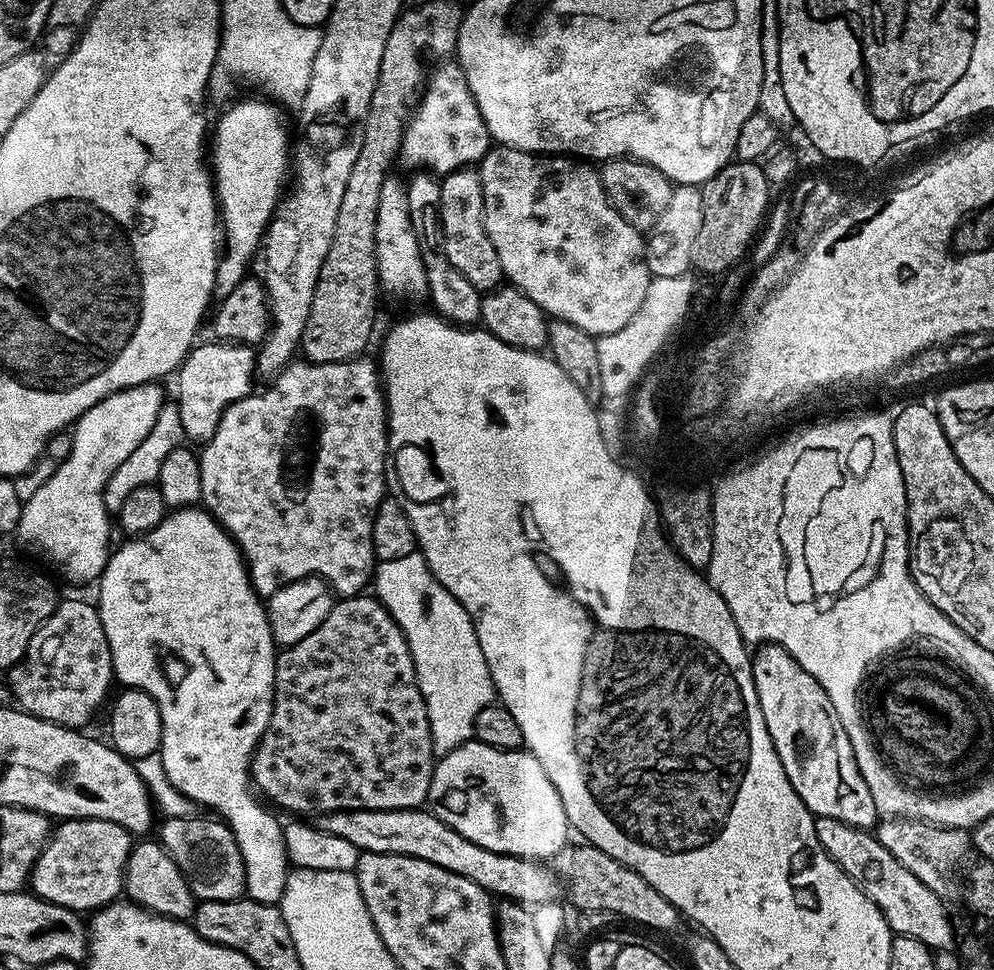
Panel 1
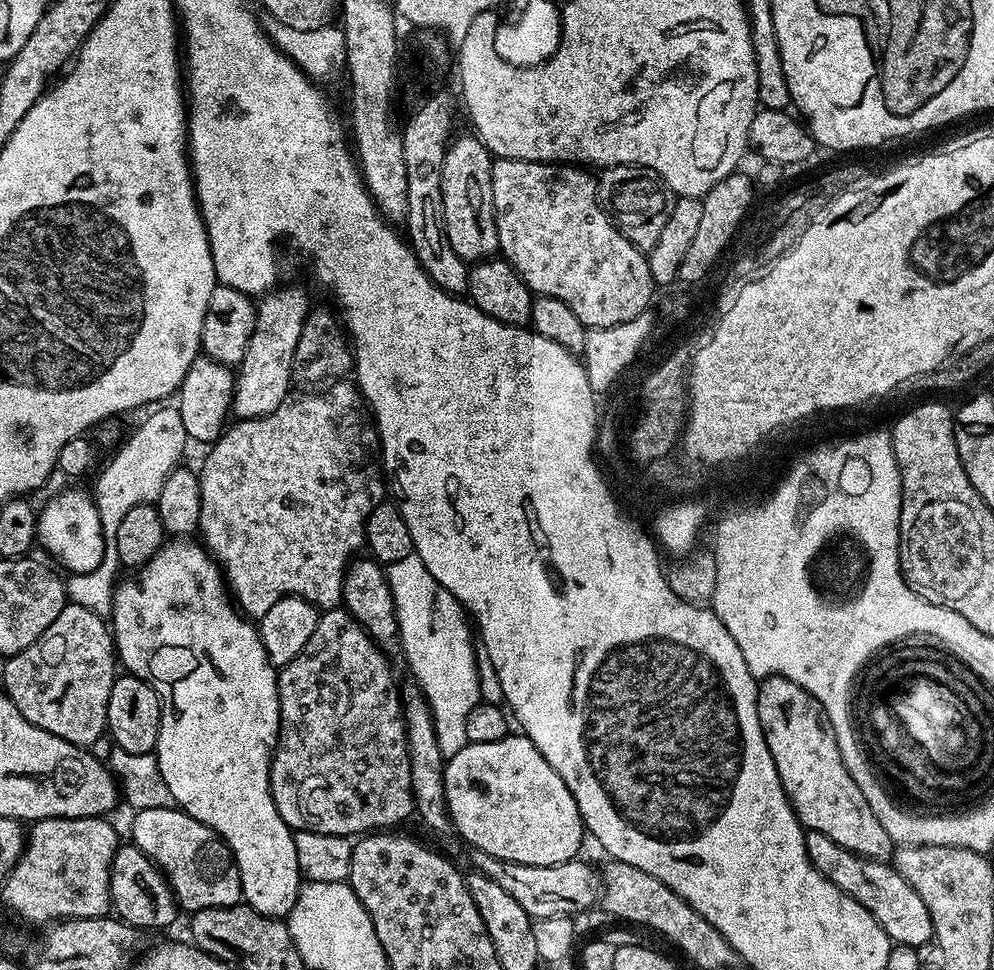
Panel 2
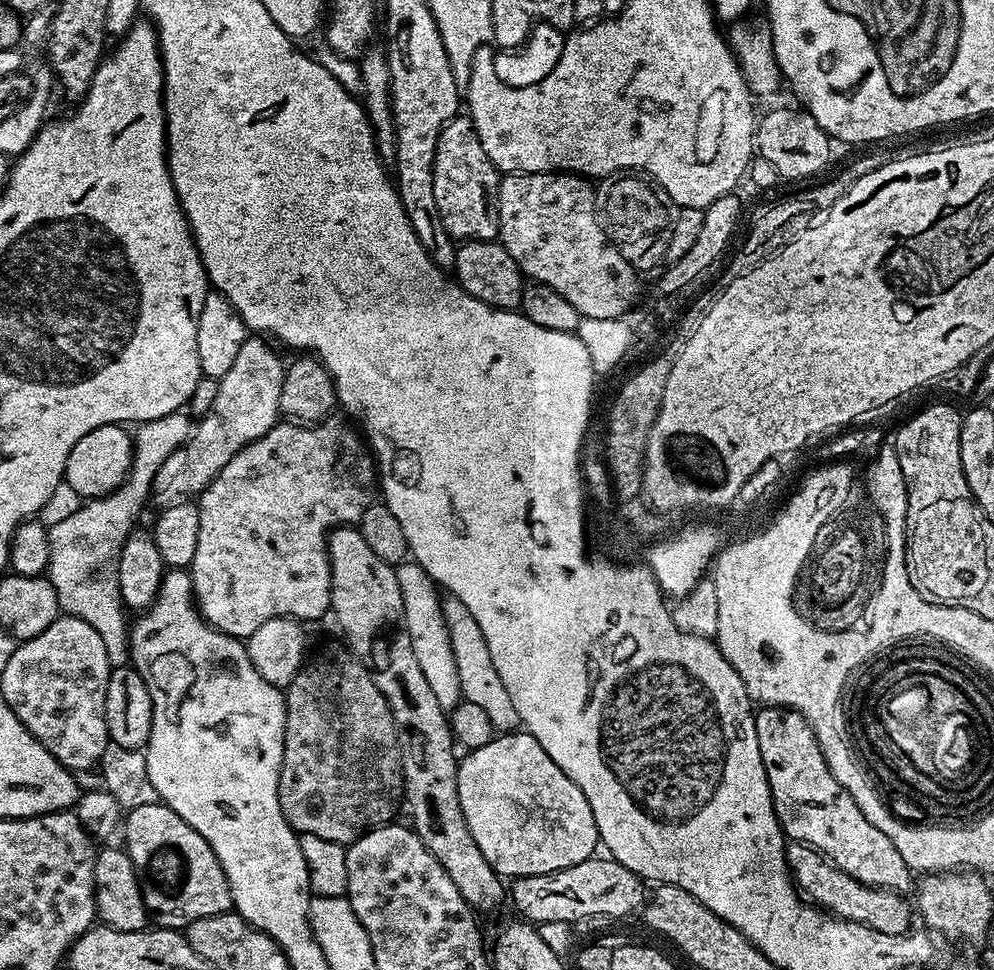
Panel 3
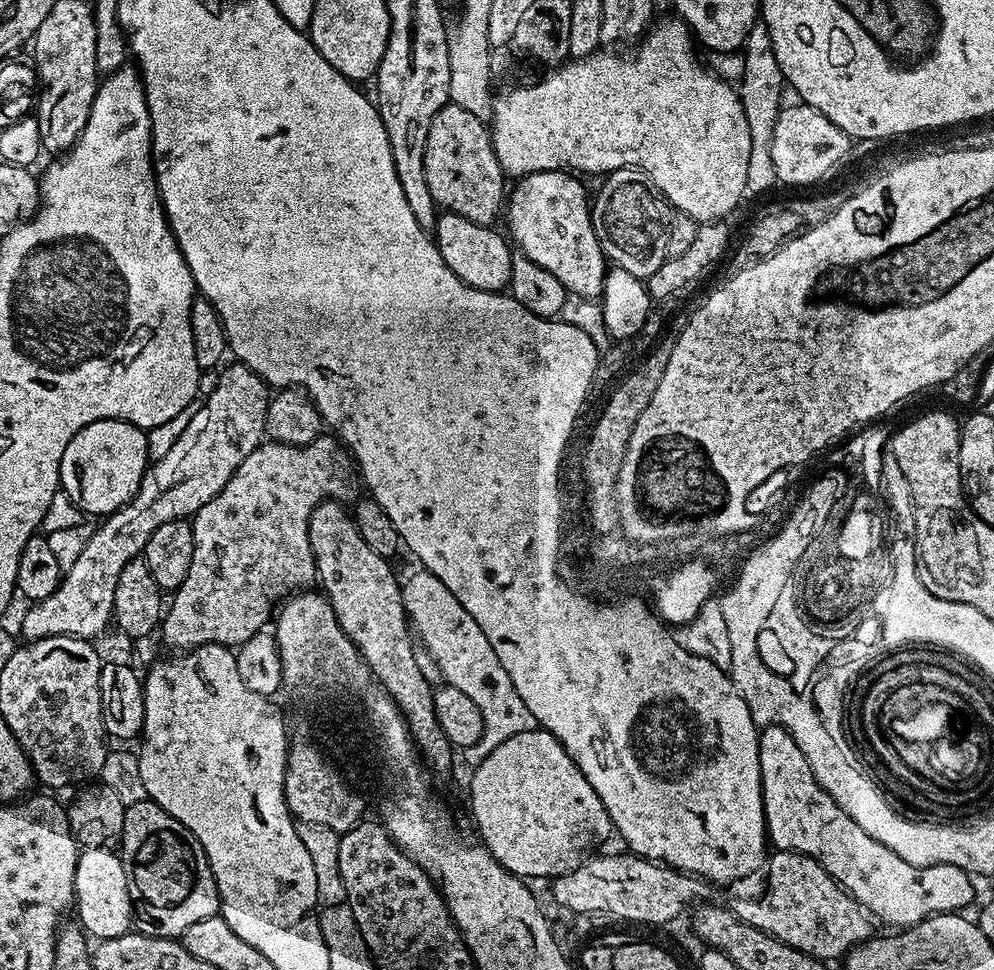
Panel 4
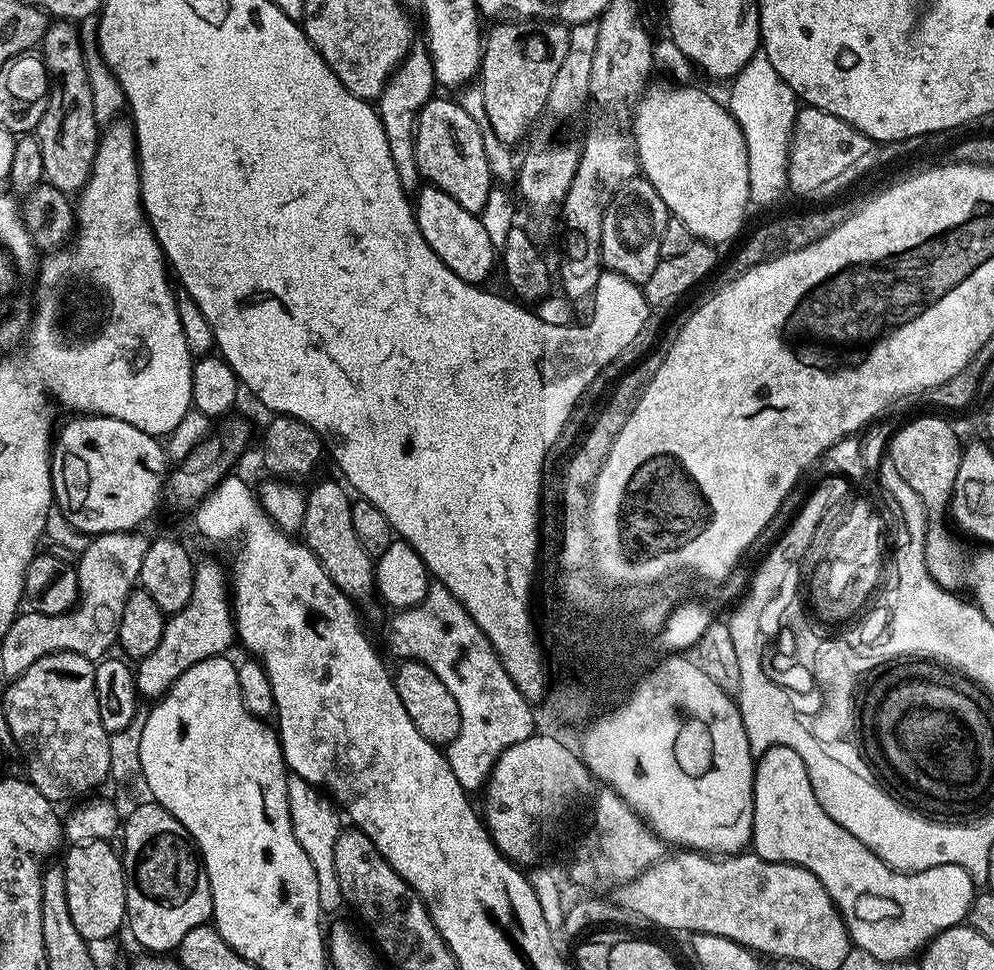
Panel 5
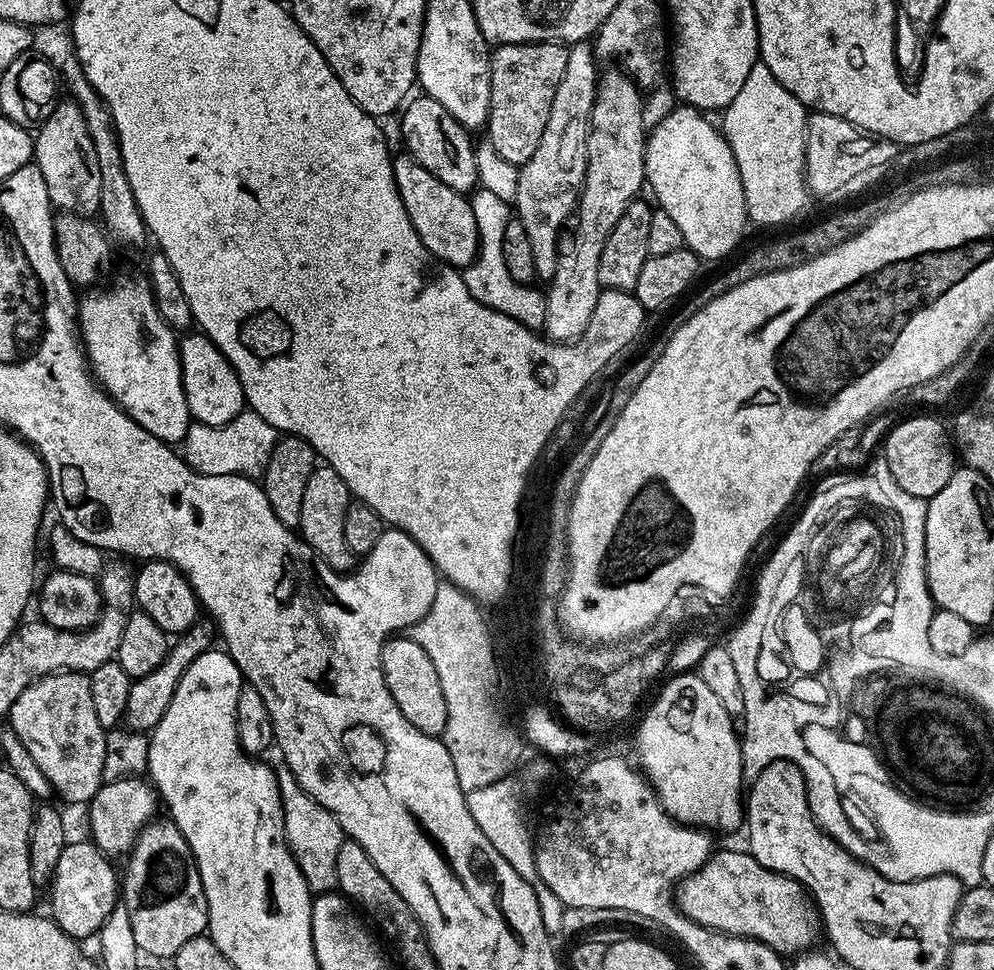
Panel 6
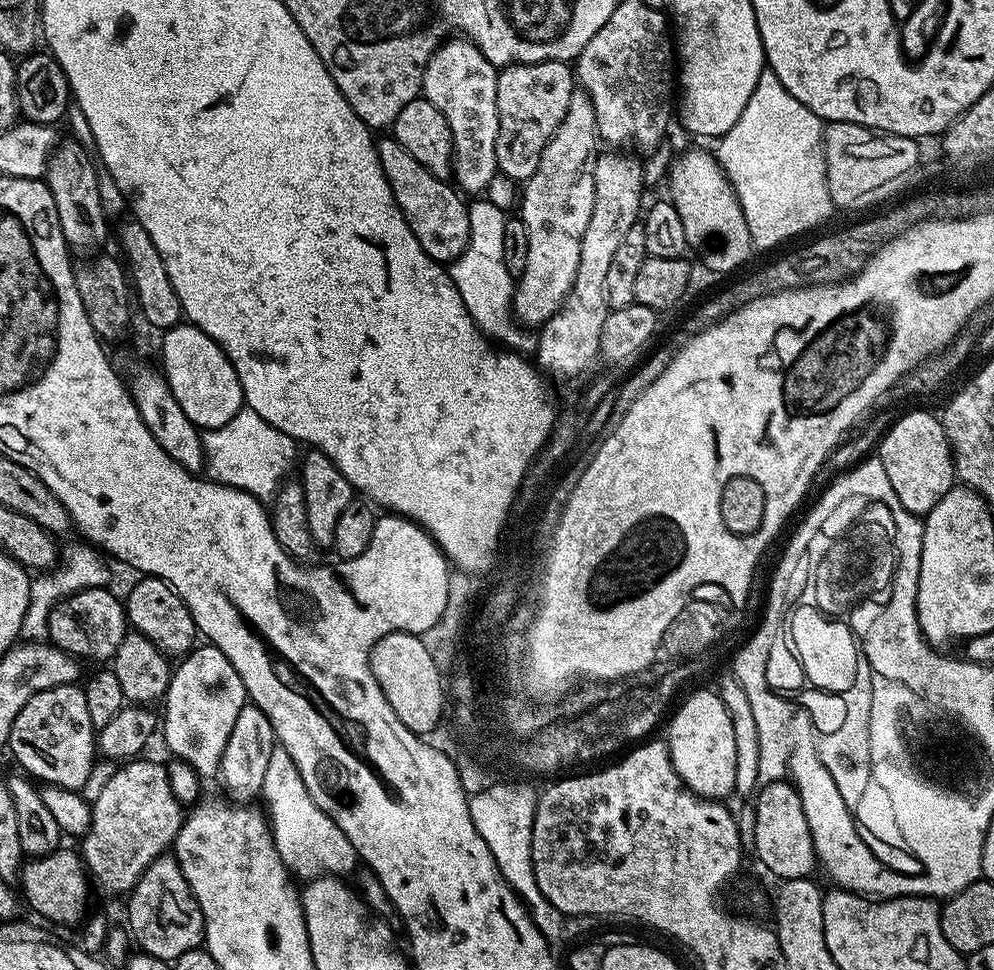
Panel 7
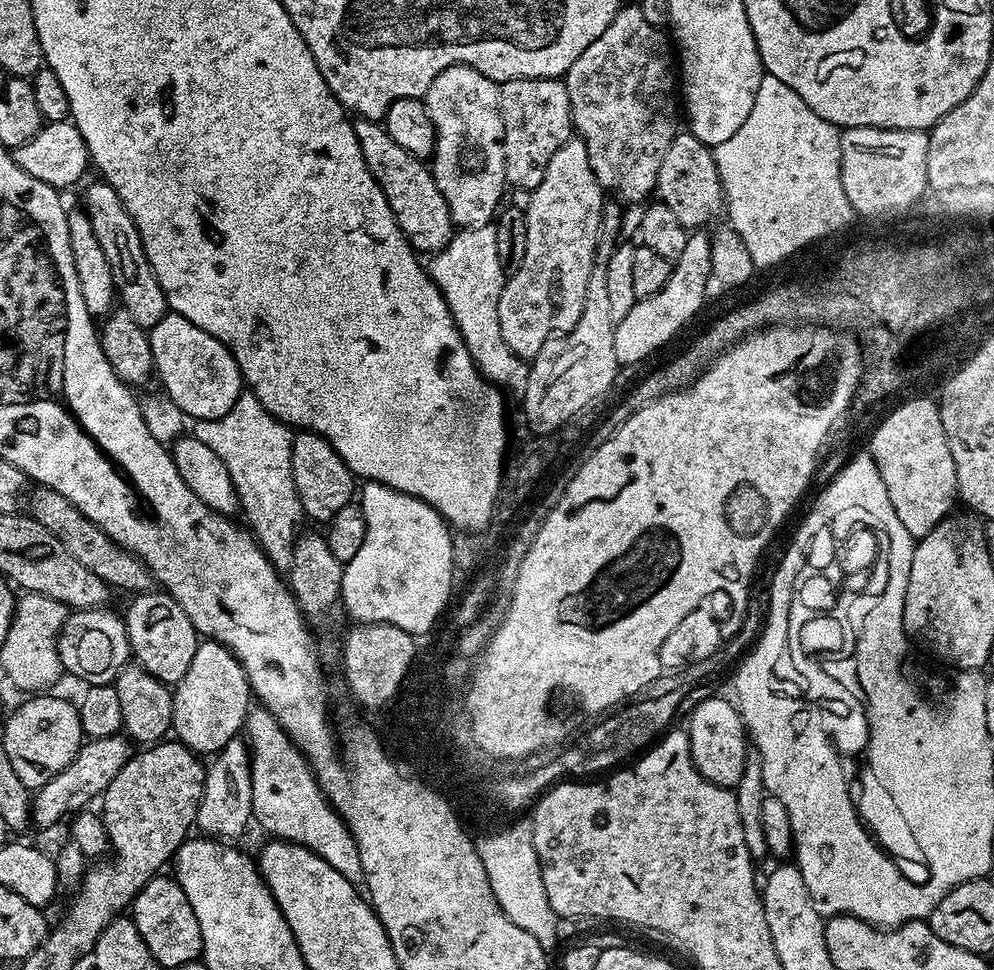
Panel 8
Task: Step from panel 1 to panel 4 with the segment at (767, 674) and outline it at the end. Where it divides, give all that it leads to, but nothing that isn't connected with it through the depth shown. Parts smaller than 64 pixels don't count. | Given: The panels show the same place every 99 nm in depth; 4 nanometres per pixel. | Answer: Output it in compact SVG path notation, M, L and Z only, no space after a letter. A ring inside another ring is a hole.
M764 730L759 733L760 737L760 785L762 786L762 794L766 797L766 836L769 841L772 840L776 843L775 847L781 852L799 852L801 848L812 848L812 852L809 855L810 858L819 860L823 863L826 874L830 874L834 879L846 889L850 895L859 902L861 906L866 910L870 910L873 917L878 918L884 924L900 924L896 926L911 926L916 924L920 920L926 919L926 917L933 915L937 912L945 910L964 910L967 906L968 900L972 900L976 896L976 888L972 884L968 884L970 880L969 873L962 871L961 868L949 868L947 866L941 866L939 868L912 868L910 862L902 862L897 860L896 855L890 852L886 846L882 846L873 836L864 835L864 831L856 827L856 824L844 824L848 815L841 812L840 808L833 804L832 799L829 796L825 796L822 789L816 787L816 779L814 774L808 767L806 758L800 755L798 750L798 742L792 740L792 735L783 730Z

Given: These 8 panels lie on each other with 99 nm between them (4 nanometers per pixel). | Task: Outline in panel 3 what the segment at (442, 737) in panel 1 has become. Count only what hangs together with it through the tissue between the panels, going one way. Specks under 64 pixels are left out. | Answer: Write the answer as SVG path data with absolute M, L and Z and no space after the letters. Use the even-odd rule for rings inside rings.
M405 562L396 568L398 590L402 590L404 603L404 621L406 630L410 630L410 642L414 645L414 654L422 669L430 690L438 698L438 706L451 713L457 708L463 697L462 684L459 681L458 666L455 665L454 650L451 649L450 634L446 618L443 616L442 596L435 580L431 580L415 562Z

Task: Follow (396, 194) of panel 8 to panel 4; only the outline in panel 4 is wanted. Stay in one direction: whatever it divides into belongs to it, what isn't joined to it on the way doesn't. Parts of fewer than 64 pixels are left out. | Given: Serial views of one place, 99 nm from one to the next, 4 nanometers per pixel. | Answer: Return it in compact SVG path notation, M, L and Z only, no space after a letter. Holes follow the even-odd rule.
M441 211L436 217L434 239L440 247L442 262L446 262L446 266L450 266L450 270L454 270L454 274L466 282L466 286L474 286L474 290L504 292L510 282L514 252L505 233L496 230L486 224L470 222L470 218L462 218L462 214L453 212Z

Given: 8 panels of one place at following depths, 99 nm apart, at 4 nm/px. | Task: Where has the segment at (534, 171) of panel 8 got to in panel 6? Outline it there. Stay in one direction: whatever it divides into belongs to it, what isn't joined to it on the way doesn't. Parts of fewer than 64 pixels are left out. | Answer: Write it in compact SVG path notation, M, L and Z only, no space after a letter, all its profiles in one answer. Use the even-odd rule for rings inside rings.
M555 42L543 44L502 44L491 49L490 55L490 114L486 125L486 139L517 166L530 162L546 118L550 118L550 102L566 71L568 48Z

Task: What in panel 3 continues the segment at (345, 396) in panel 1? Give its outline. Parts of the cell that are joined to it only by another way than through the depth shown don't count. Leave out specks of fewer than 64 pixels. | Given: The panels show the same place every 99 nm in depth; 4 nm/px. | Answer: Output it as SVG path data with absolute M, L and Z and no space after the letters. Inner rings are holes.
M325 418L319 423L305 426L300 422L277 422L262 438L242 446L226 466L212 479L198 497L200 517L198 518L198 550L194 550L194 558L190 565L192 577L192 595L201 616L212 627L228 636L247 638L270 618L291 616L294 620L309 622L319 616L328 616L332 607L330 598L330 562L328 561L328 534L333 528L359 525L362 514L378 496L378 465L361 433L351 423L343 424L340 420Z

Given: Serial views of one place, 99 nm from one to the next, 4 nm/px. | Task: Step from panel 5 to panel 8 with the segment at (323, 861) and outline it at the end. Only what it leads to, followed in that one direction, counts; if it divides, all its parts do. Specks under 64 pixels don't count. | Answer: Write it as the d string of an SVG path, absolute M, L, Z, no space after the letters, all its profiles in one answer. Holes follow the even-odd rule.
M256 706L249 711L246 717L246 743L250 749L250 755L252 757L252 820L255 823L260 823L266 831L269 832L269 837L277 840L282 840L290 844L297 844L302 846L306 850L310 850L314 854L318 854L318 858L322 858L326 862L330 862L330 866L334 866L334 870L338 870L338 874L342 874L342 878L346 878L351 884L359 885L364 879L364 871L362 870L362 858L360 857L360 851L358 846L354 842L354 838L350 834L350 830L345 826L344 819L339 816L332 808L332 805L328 803L327 798L324 797L324 791L320 789L320 784L316 781L316 776L312 772L312 767L308 765L308 757L300 751L300 747L297 746L292 739L288 737L288 734L279 721L275 719L268 712L267 708L263 706Z

